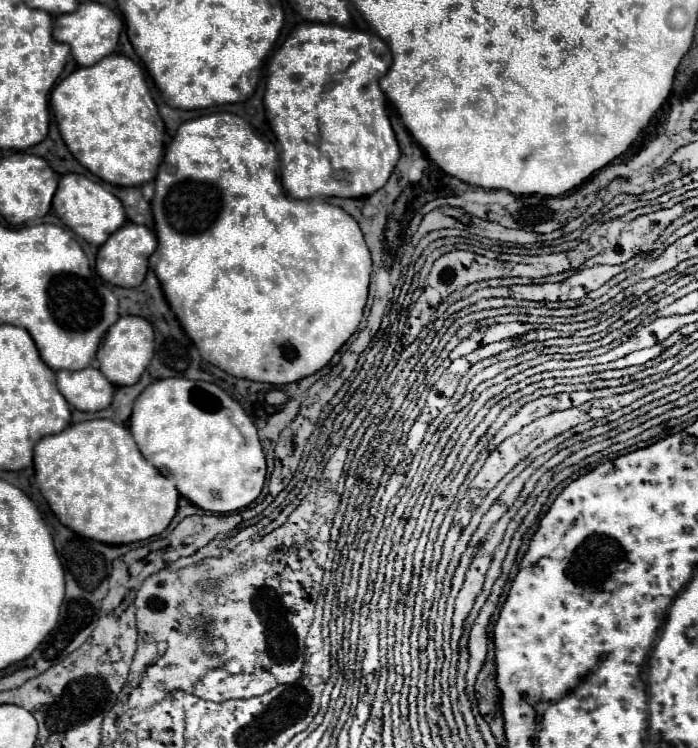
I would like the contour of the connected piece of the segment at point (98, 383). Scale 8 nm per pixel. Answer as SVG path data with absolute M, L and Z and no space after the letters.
M95 367L57 371L57 389L71 407L89 413L109 407L115 393L115 385L111 385Z

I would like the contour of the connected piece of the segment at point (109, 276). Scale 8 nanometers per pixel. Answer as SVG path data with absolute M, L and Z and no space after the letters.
M125 223L121 229L117 229L103 247L99 247L97 253L97 263L95 269L97 273L111 285L119 285L119 287L139 287L147 275L147 267L149 267L149 257L157 247L157 239L153 235L153 231L149 231L145 225L137 225L137 223Z

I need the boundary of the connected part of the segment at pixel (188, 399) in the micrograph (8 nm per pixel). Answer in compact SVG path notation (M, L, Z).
M183 377L153 381L137 399L129 419L133 439L143 457L171 479L177 491L197 507L213 513L231 513L253 503L265 483L265 455L252 417L221 387Z

